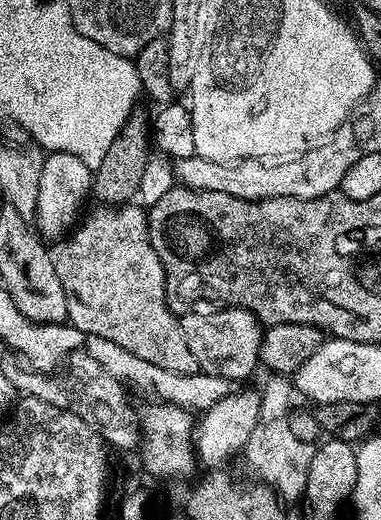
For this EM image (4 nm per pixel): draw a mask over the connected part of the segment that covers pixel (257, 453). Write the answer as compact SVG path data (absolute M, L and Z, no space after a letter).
M268 376L262 389L260 400L260 415L258 424L254 424L254 432L250 432L250 440L242 451L242 458L248 461L248 466L257 474L259 481L270 486L285 503L301 497L306 488L306 476L310 472L310 460L314 456L316 446L310 442L298 440L294 432L290 432L288 416L290 405L288 398L280 391L281 379Z

